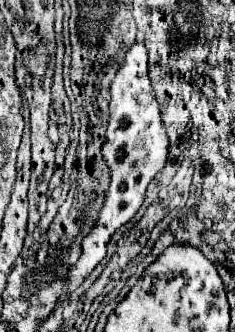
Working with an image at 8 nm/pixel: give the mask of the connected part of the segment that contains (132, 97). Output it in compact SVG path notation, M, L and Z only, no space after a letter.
M136 42L124 56L114 82L110 86L110 116L108 116L108 128L106 128L106 142L102 146L102 160L108 168L110 184L104 196L102 210L98 214L98 220L90 228L90 232L82 240L82 252L78 262L68 270L68 276L64 278L62 294L58 296L58 304L68 300L74 290L82 286L82 282L92 274L92 270L100 264L100 260L106 256L106 242L112 238L112 234L126 224L140 208L144 200L144 192L152 178L164 168L166 164L166 148L168 148L168 136L162 128L158 100L154 96L154 90L148 80L148 56L144 44Z

